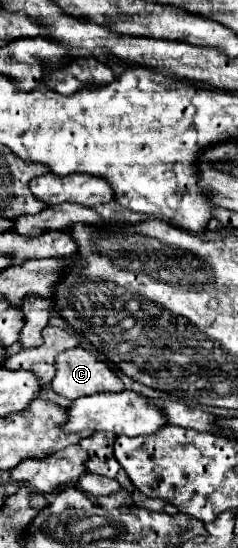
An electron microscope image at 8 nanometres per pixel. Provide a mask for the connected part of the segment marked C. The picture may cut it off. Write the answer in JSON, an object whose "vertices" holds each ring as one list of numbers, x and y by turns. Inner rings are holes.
{"vertices":[[81,347,61,353,55,365,57,375,51,381,51,389,67,399,93,393,119,393,125,389,103,361]]}

